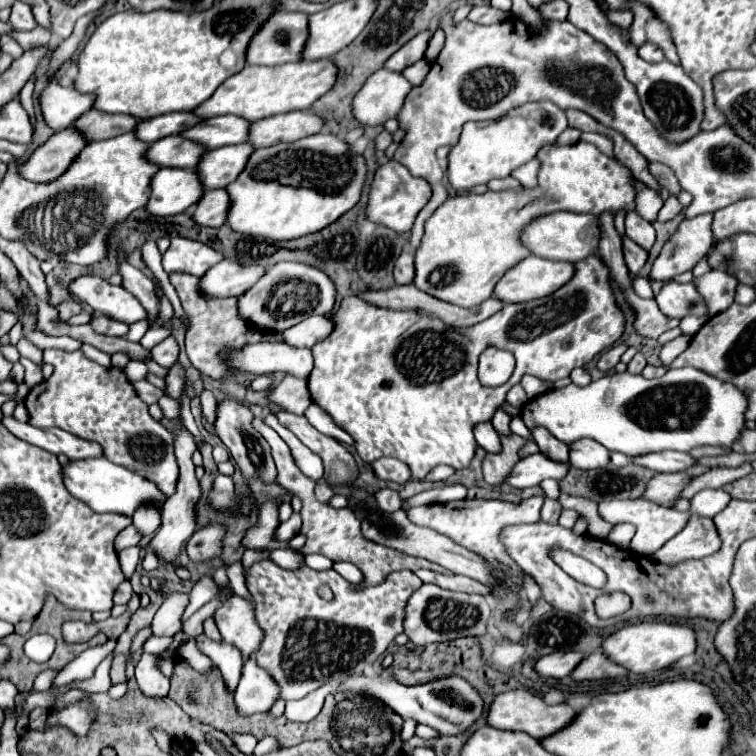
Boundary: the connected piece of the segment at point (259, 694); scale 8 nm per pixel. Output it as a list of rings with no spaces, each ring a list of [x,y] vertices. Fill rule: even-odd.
[[[252,655],[242,667],[242,677],[234,691],[236,707],[244,715],[266,711],[274,705],[274,701],[278,699],[278,693],[280,693],[280,687],[276,687],[276,681],[272,681],[272,675],[266,669],[260,669]]]

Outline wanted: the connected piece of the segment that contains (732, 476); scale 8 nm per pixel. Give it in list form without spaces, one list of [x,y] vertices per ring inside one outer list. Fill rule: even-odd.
[[[746,463],[746,465],[738,467],[738,469],[732,469],[732,467],[716,467],[716,469],[710,469],[708,473],[692,479],[688,483],[688,487],[682,491],[682,497],[684,499],[692,499],[702,489],[718,489],[718,487],[722,487],[722,485],[726,485],[730,481],[742,479],[742,477],[746,477],[750,473],[752,473],[752,465],[750,463]]]

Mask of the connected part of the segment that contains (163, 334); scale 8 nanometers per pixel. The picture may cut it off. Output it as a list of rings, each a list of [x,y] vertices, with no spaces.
[[[160,327],[160,329],[150,329],[150,331],[142,337],[140,345],[142,345],[144,349],[152,349],[154,345],[158,345],[158,343],[162,343],[166,337],[170,337],[170,333],[172,333],[172,331],[168,331],[166,327]]]

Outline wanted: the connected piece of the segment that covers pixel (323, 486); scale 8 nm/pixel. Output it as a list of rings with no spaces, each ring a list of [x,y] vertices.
[[[318,481],[318,483],[316,483],[316,497],[318,497],[322,503],[328,503],[328,501],[334,497],[334,489],[332,489],[328,483]]]

